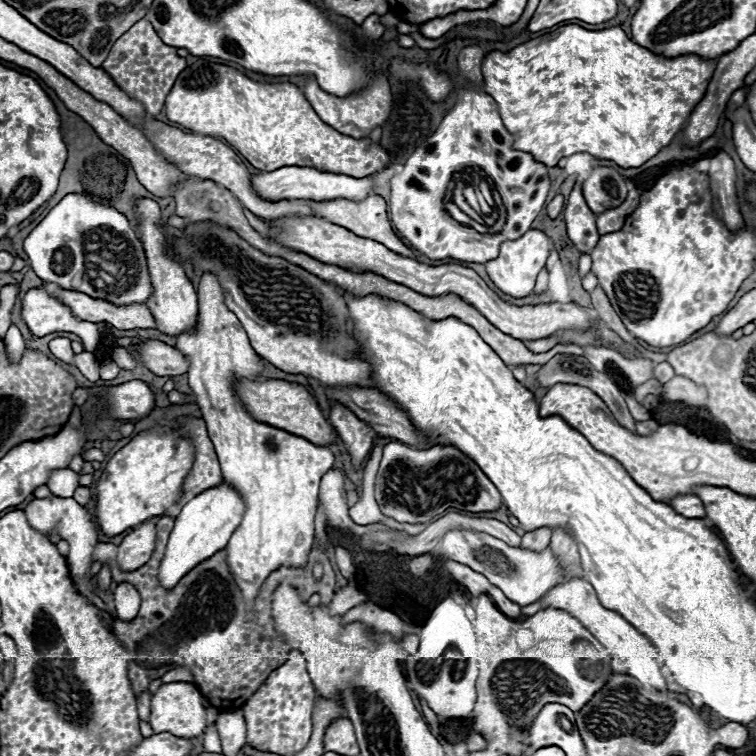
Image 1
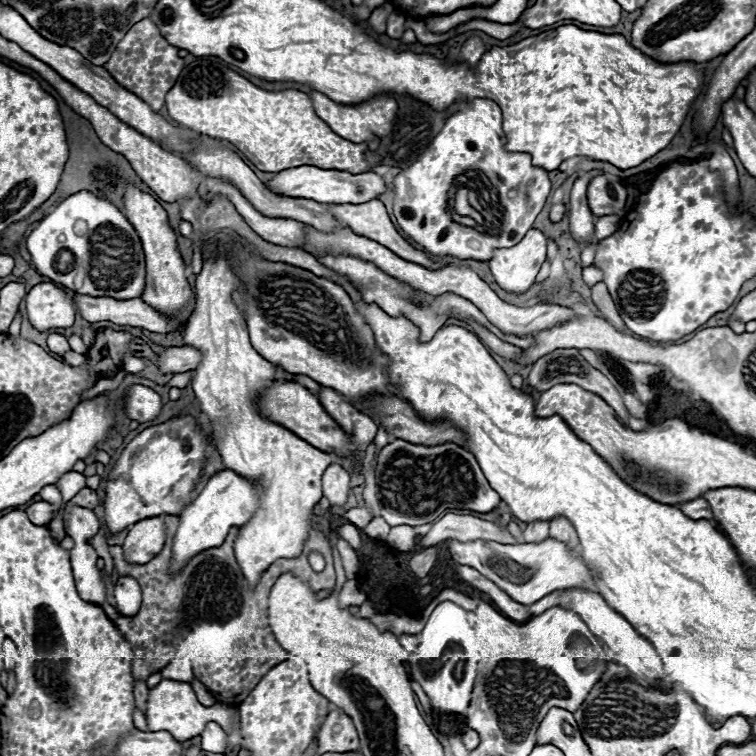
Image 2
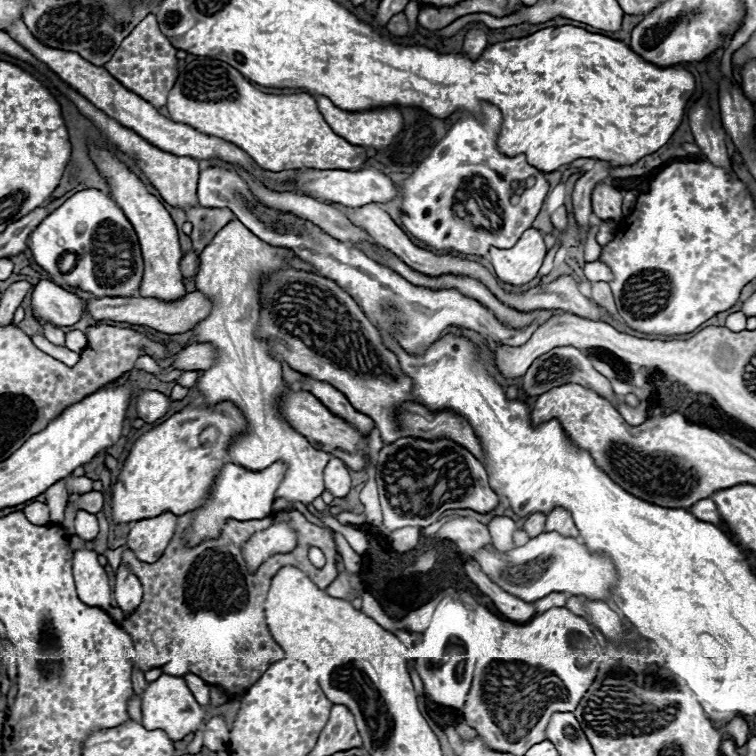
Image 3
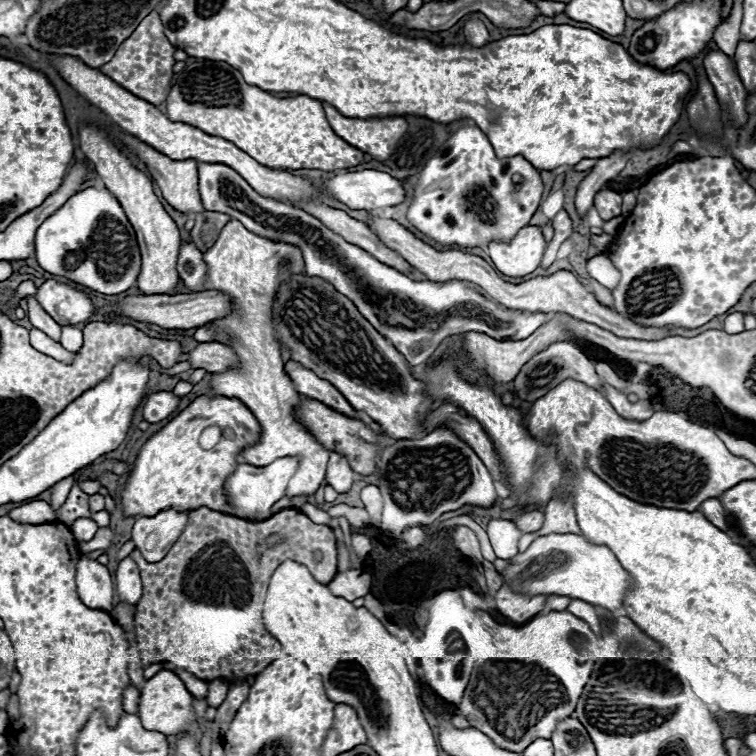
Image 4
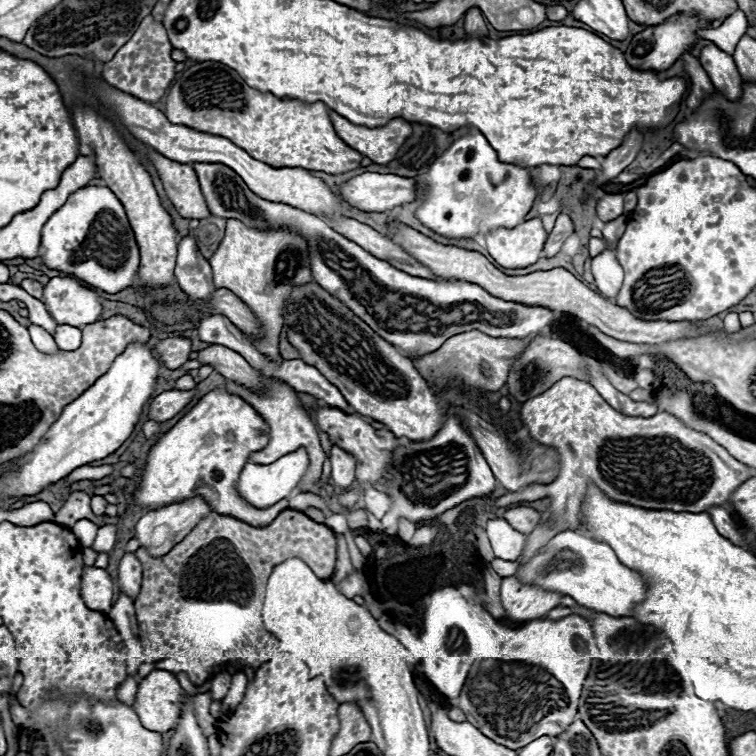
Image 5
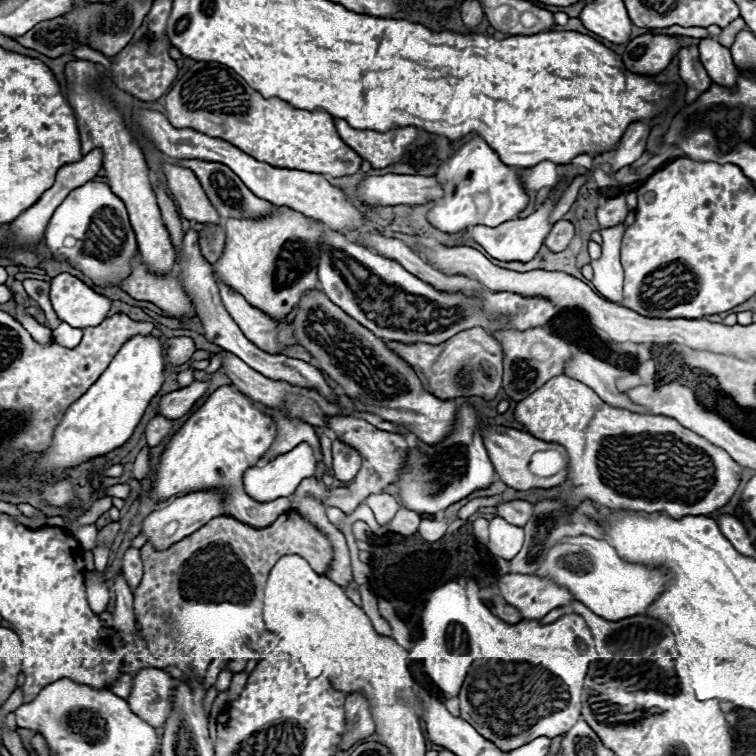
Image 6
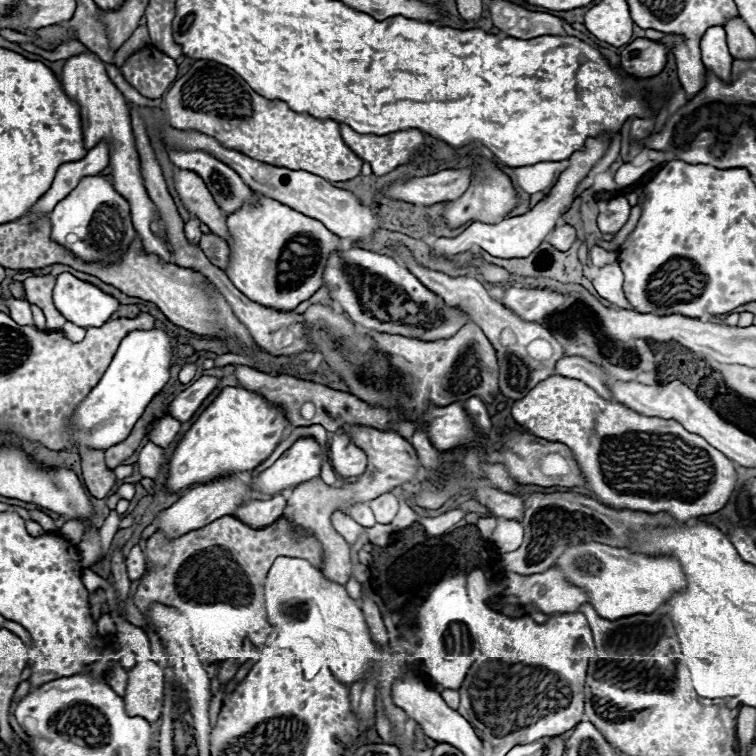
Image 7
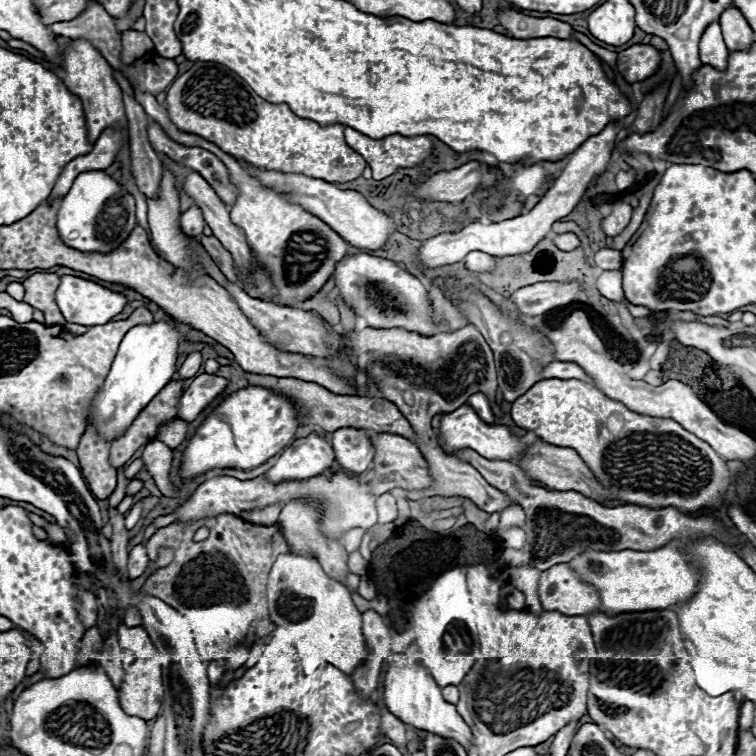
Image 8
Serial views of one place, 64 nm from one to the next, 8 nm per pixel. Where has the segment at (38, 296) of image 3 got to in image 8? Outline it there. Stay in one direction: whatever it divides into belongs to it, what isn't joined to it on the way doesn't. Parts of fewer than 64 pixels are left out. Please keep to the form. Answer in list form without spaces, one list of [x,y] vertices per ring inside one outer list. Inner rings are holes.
[[[60,276],[56,302],[66,322],[102,326],[120,314],[128,300],[122,294],[106,290],[96,282],[76,276]]]

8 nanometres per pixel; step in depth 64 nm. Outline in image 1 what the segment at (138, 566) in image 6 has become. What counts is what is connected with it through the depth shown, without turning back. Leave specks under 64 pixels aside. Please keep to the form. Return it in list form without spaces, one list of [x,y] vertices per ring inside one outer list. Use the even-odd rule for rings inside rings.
[[[118,584],[114,590],[114,604],[116,604],[116,618],[130,622],[140,608],[140,594],[132,584]]]

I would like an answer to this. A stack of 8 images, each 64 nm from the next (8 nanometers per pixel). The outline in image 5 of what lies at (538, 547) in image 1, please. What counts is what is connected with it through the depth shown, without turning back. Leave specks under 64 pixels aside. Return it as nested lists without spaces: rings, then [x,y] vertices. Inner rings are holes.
[[[526,506],[508,508],[504,518],[512,524],[512,528],[516,528],[522,534],[532,532],[540,524],[540,514],[534,508],[526,508]]]

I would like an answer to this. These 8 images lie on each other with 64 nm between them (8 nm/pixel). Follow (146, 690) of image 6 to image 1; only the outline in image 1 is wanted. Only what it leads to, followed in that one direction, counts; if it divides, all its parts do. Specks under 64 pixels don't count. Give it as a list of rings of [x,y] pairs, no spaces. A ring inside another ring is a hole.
[[[190,682],[162,684],[152,696],[150,726],[156,734],[170,732],[178,738],[196,738],[206,728],[202,694]]]

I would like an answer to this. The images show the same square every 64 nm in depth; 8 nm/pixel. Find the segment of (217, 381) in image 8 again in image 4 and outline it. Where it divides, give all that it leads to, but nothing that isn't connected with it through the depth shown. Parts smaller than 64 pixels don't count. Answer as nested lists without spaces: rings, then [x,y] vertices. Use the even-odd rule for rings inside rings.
[[[154,392],[146,398],[146,402],[142,406],[142,416],[148,422],[160,422],[176,410],[178,402],[180,402],[180,398],[176,398],[172,392]]]

